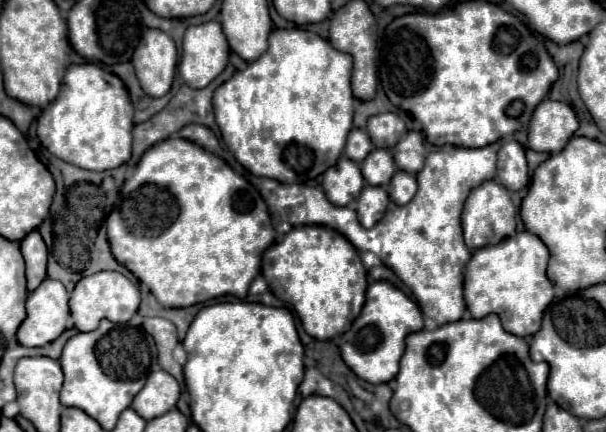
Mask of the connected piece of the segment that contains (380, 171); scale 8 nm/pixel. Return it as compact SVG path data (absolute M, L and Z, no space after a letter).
M373 149L369 157L365 157L365 161L361 163L361 171L367 185L387 187L395 173L393 153L389 149Z

